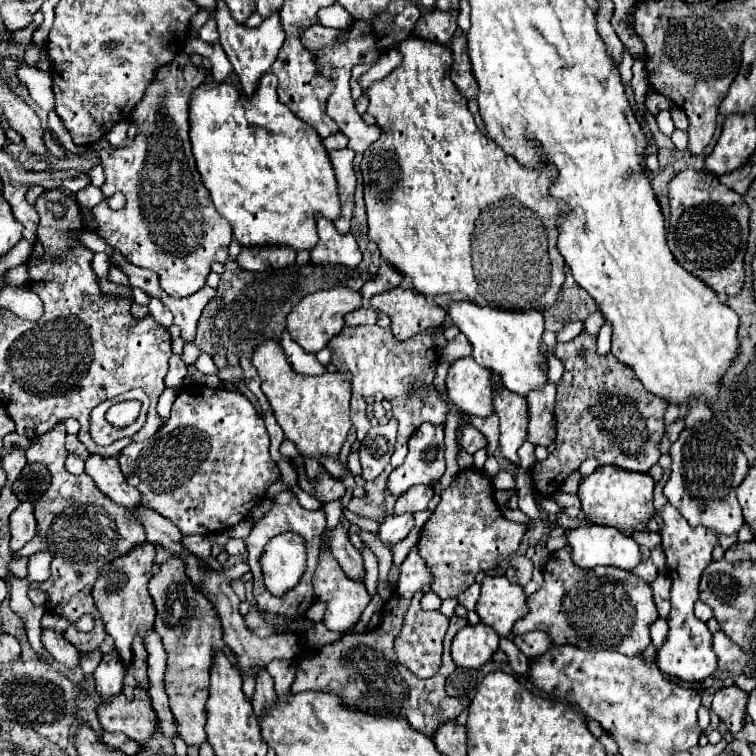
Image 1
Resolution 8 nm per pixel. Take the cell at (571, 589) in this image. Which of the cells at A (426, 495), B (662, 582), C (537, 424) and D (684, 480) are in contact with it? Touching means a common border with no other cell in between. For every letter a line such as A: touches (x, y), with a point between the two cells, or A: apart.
A: apart
B: touches (653, 599)
C: apart
D: apart

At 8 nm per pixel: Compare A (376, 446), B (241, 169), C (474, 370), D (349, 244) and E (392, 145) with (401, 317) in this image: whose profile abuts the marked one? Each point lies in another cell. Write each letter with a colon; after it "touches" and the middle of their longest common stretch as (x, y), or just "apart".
A: apart
B: apart
C: apart
D: apart
E: touches (418, 292)

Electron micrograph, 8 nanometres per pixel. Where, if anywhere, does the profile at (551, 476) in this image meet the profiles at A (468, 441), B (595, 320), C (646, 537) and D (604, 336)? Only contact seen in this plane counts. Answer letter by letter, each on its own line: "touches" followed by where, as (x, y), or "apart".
A: apart
B: touches (590, 333)
C: apart
D: touches (596, 348)

